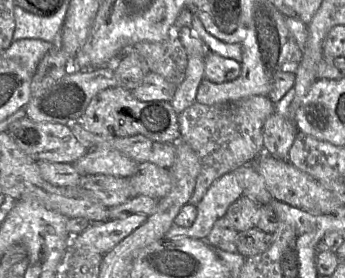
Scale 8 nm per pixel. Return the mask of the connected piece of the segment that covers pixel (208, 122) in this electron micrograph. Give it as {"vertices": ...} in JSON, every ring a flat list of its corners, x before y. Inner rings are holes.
{"vertices":[[256,95,213,106,196,101,178,114,179,141,195,151,201,164,191,204,197,206,216,179,241,165,252,163,265,152,263,125,275,111,275,104,267,96]]}

